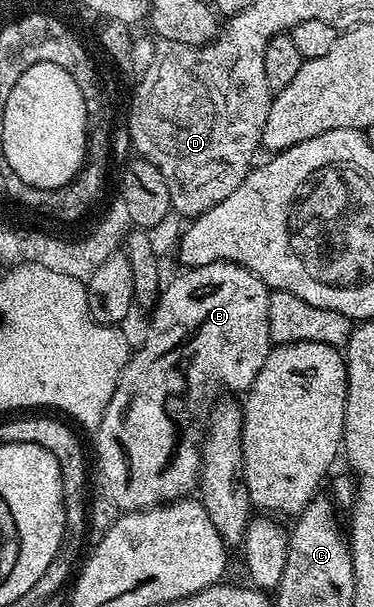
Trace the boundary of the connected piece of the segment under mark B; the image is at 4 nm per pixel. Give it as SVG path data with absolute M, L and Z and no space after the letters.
M216 260L181 273L165 286L164 294L159 295L154 306L156 314L154 312L150 318L148 337L131 353L106 406L106 414L94 429L96 456L100 459L100 472L108 487L107 499L121 513L140 512L144 508L168 504L171 500L185 499L191 493L188 491L197 487L202 448L197 441L195 444L188 440L187 434L180 429L179 418L172 416L171 408L178 407L187 392L192 400L212 396L216 388L225 388L228 394L247 393L274 347L268 325L270 289L248 268Z

